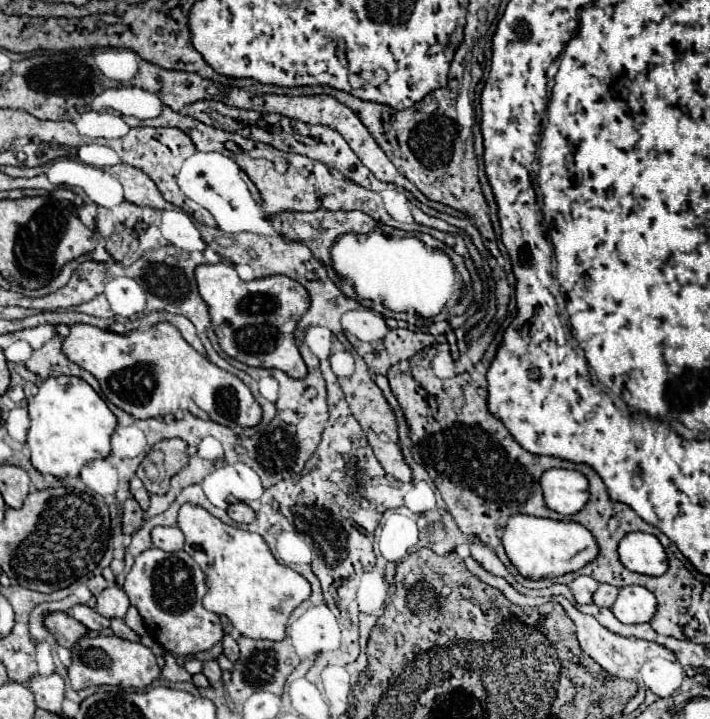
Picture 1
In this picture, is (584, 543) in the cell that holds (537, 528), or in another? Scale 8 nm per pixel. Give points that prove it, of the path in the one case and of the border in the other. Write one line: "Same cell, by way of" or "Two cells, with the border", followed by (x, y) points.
Same cell, by way of (561, 534)

